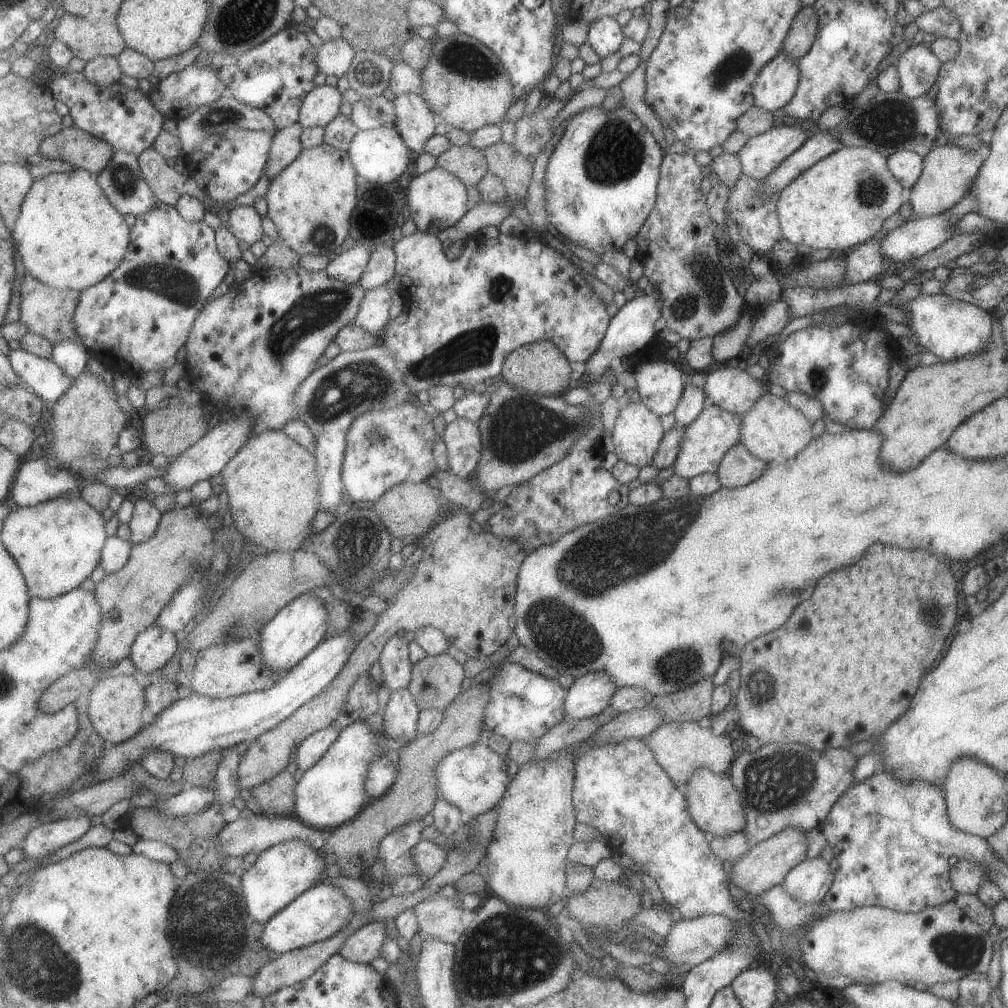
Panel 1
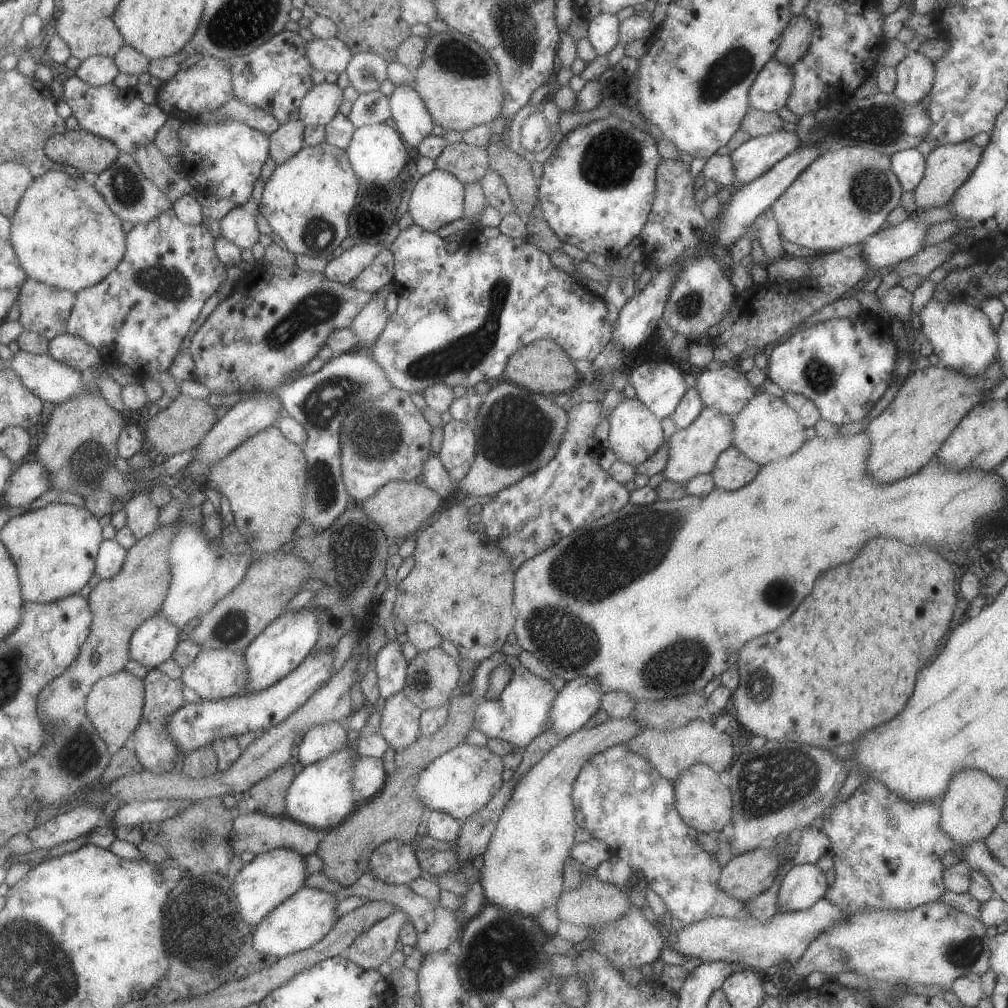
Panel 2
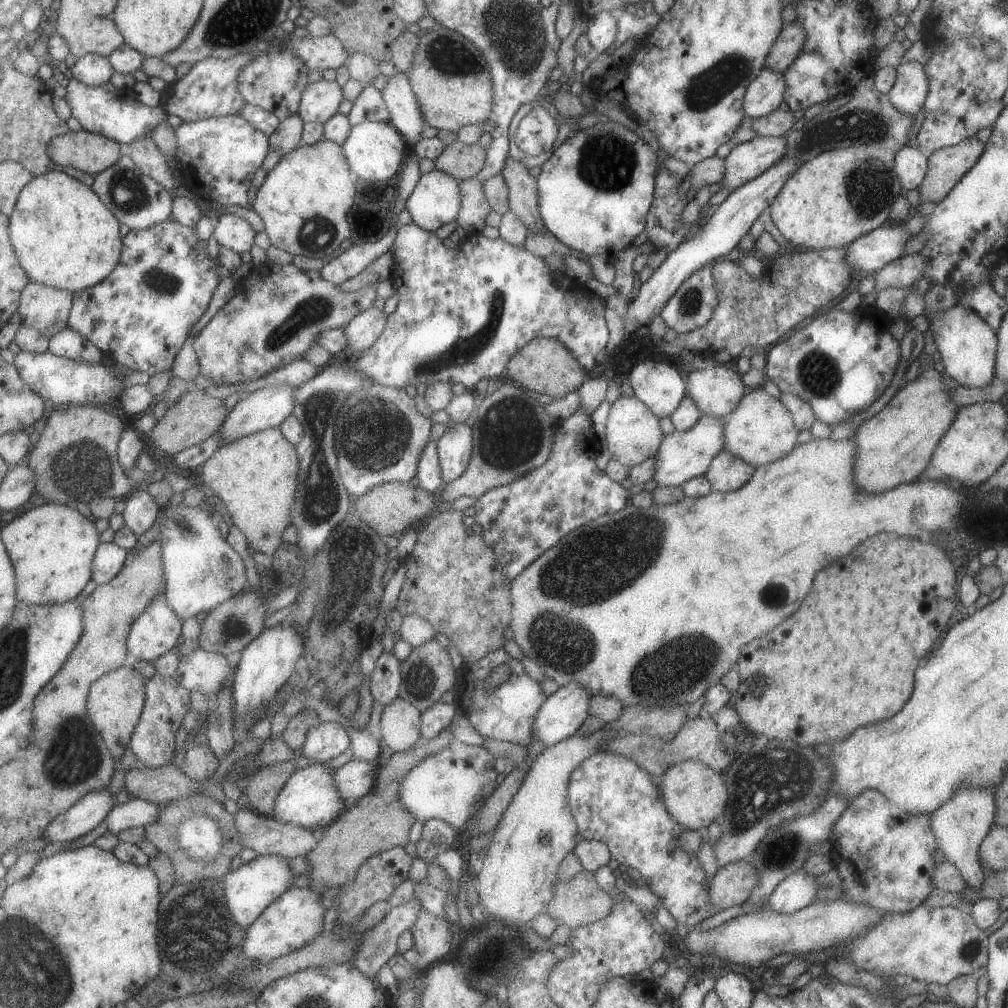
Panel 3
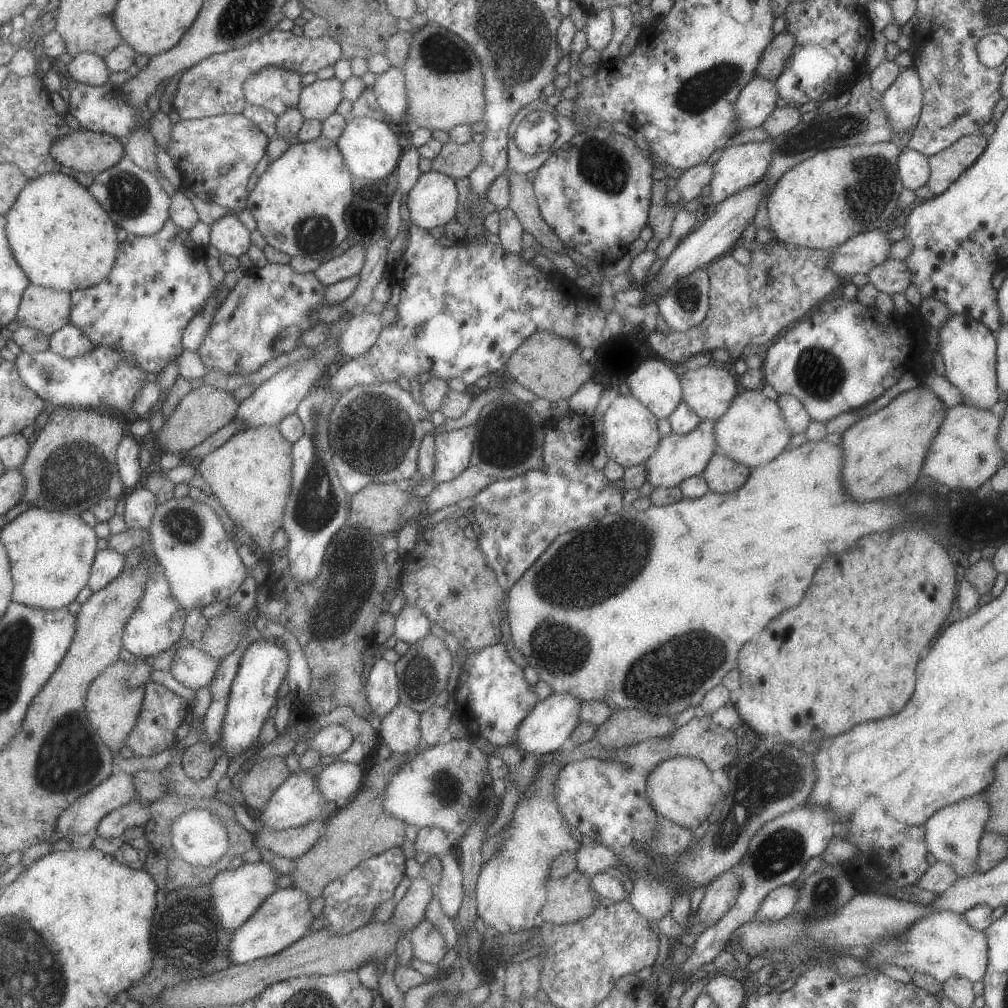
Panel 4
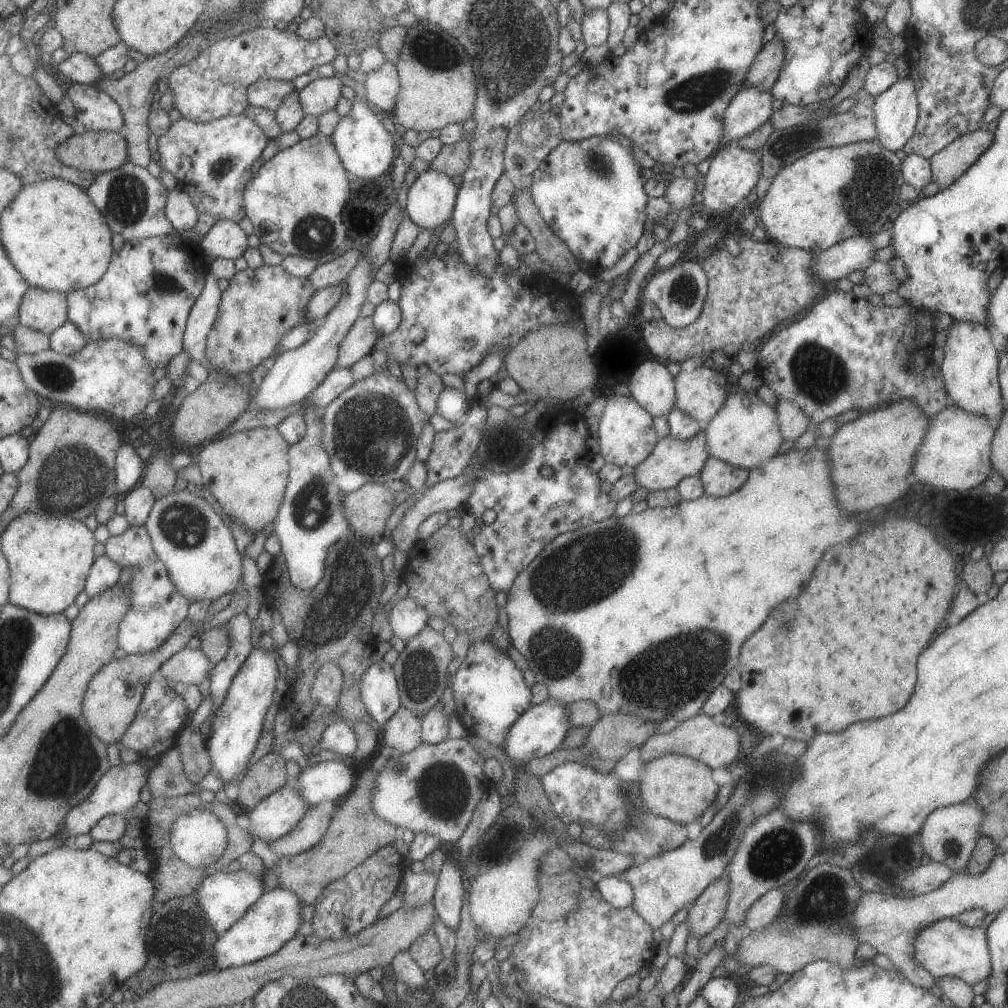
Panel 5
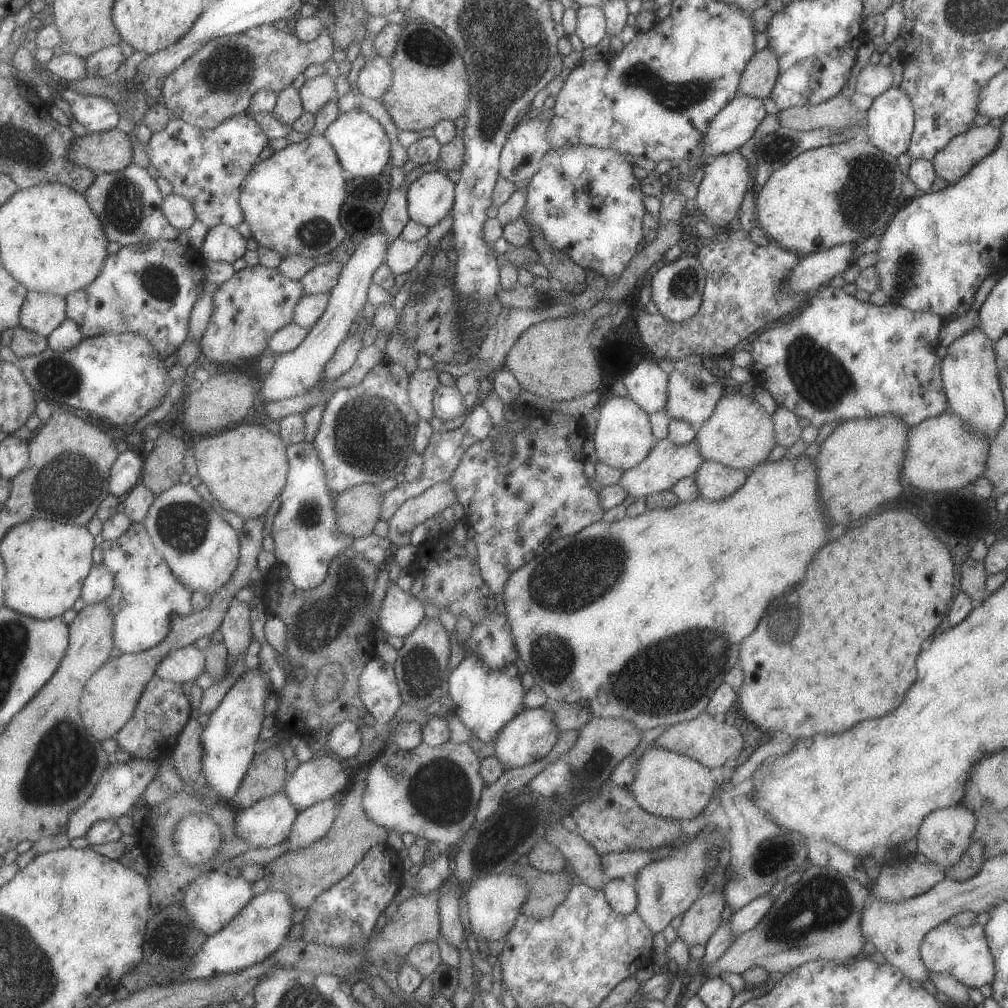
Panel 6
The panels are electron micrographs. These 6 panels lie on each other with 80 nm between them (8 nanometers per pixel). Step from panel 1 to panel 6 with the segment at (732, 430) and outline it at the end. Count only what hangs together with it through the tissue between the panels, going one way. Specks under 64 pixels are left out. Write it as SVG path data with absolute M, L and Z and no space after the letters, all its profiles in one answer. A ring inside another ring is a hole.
M658 440L647 457L637 466L623 471L617 484L623 486L625 494L633 498L645 498L659 492L670 490L675 482L687 477L694 477L697 468L704 462L701 454L697 452L695 441L683 446L675 446L669 440Z

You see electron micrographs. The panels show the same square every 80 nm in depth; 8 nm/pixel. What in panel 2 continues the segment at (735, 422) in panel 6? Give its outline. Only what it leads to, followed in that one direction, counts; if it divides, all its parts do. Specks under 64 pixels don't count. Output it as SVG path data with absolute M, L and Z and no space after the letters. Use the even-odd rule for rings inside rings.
M758 390L745 406L732 416L732 445L760 467L767 463L781 463L789 458L805 441L805 427L797 413L776 397Z

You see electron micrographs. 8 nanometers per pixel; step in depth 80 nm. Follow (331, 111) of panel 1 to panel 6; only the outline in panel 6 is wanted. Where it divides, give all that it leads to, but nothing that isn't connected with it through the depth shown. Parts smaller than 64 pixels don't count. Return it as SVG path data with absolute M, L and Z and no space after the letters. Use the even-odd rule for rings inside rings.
M325 73L307 80L305 86L300 89L300 96L304 110L315 116L321 108L332 101L338 101L340 97L337 92L337 81Z

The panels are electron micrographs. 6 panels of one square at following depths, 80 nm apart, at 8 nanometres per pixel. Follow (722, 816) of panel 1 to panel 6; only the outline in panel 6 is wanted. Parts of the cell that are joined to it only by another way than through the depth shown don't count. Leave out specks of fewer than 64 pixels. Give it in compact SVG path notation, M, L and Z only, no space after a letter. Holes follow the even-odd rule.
M647 746L643 754L637 758L637 764L653 766L649 770L639 770L633 774L633 782L628 789L637 806L643 811L673 821L683 821L698 816L711 801L715 790L715 778L712 770L698 764L687 756Z

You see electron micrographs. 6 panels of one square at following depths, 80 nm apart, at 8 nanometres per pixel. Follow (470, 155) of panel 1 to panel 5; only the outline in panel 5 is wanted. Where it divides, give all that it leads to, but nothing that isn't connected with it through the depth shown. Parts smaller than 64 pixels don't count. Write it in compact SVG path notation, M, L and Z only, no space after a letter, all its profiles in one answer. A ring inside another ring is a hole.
M459 140L455 144L443 145L439 153L429 164L430 171L436 171L446 176L461 175L469 164L469 143Z

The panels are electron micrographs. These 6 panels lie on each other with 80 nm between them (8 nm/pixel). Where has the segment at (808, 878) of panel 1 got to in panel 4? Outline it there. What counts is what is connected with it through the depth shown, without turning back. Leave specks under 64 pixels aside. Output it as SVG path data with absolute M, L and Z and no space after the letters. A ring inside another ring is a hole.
M791 883L774 888L765 896L754 918L771 922L783 918L794 910L799 897L800 888Z

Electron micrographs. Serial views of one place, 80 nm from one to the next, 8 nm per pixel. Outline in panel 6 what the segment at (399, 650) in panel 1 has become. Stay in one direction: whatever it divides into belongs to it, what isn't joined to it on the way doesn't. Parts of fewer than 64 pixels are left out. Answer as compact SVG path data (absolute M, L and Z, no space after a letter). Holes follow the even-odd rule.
M375 657L371 660L359 680L359 694L366 709L380 724L388 724L403 706L402 693L398 684L398 677L394 664L389 664L383 658Z

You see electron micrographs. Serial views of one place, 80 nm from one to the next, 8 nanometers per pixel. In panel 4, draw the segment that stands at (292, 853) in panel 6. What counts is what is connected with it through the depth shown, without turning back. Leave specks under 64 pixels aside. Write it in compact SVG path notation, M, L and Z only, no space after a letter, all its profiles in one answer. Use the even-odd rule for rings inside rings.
M423 742L419 747L406 753L392 753L388 759L379 760L379 764L369 772L362 791L347 807L336 810L328 819L326 830L318 838L316 845L303 856L295 860L291 872L293 886L310 894L312 900L324 894L325 887L334 880L349 874L363 861L369 860L390 848L400 847L407 840L408 822L393 816L385 807L388 786L402 767L410 763L429 744Z

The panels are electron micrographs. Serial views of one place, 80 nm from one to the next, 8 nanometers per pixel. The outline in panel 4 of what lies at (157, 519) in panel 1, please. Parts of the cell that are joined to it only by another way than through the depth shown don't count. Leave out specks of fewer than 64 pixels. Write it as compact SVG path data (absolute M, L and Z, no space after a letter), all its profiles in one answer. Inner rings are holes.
M136 486L124 495L124 499L123 516L127 528L149 531L160 505L158 496L146 486L144 488Z

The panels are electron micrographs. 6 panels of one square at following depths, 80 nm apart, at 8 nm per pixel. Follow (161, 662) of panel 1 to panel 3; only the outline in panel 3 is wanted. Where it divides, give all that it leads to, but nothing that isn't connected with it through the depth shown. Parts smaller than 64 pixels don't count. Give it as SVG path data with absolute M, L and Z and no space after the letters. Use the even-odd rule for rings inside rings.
M166 592L133 623L128 649L134 660L153 662L177 647L183 635L184 622L169 606Z

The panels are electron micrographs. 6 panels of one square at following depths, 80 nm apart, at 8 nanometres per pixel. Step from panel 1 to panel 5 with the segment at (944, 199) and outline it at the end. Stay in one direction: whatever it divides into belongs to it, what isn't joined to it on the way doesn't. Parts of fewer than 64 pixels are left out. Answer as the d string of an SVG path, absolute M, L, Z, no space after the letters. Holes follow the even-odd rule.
M983 127L979 130L958 136L954 141L951 141L947 146L939 150L939 152L928 158L931 182L935 182L939 190L953 184L989 148L992 140L993 135L991 132L985 130Z

